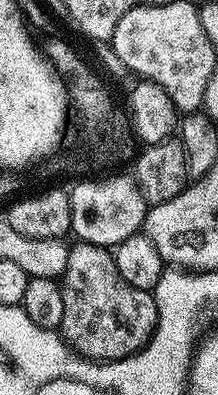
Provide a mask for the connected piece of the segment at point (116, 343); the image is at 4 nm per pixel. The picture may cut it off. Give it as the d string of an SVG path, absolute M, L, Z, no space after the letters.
M76 242L71 250L68 266L59 279L62 290L59 331L72 349L90 360L121 360L134 355L147 344L156 329L155 295L130 286L130 282L118 274L109 249Z

